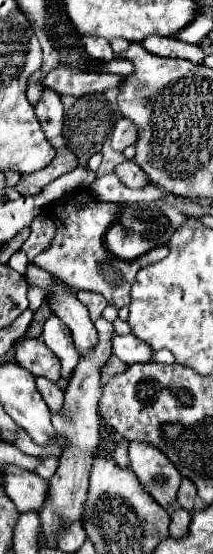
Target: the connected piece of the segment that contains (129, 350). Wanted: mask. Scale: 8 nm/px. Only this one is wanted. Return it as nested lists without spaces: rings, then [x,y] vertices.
[[[133,334],[127,336],[113,336],[113,354],[121,358],[125,364],[137,364],[137,362],[151,362],[153,360],[153,348],[143,344]]]

